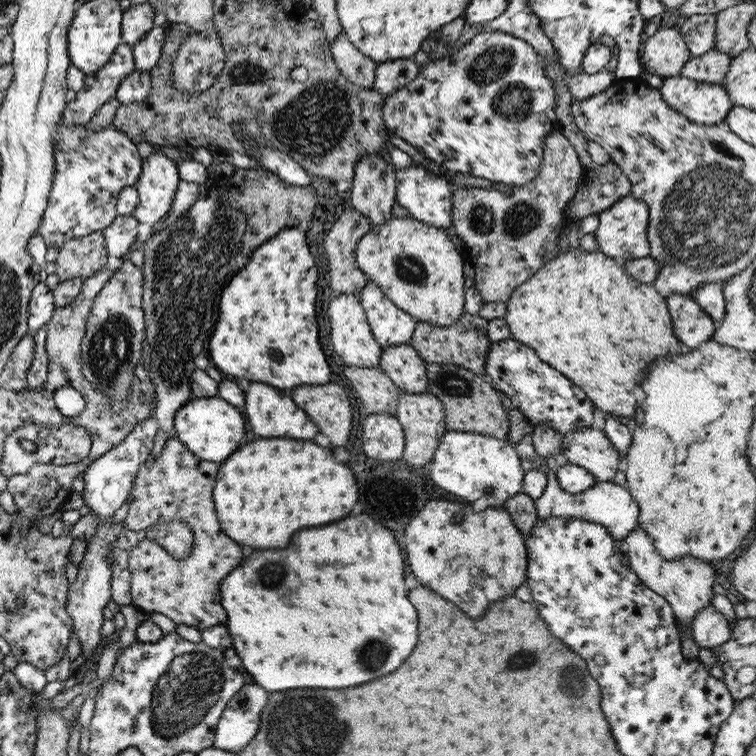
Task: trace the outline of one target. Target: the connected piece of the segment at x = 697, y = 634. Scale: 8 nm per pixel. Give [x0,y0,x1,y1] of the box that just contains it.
[690,604,730,649]

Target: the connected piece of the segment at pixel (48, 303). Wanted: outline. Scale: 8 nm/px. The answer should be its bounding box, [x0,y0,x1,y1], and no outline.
[26,281,57,333]

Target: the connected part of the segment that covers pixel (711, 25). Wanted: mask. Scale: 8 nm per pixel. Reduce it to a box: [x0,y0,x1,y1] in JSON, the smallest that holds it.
[679,14,715,57]

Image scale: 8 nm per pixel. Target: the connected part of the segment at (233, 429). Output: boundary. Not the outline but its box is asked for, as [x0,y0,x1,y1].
[172,398,245,464]

